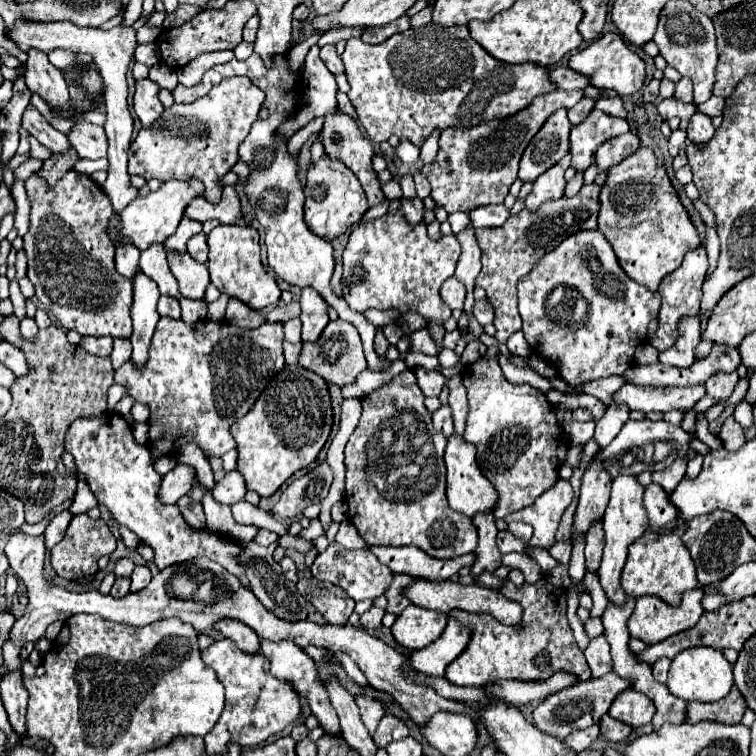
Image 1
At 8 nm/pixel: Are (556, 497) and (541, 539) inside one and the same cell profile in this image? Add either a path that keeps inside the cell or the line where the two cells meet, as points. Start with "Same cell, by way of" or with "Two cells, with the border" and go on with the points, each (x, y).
Same cell, by way of (544, 524)

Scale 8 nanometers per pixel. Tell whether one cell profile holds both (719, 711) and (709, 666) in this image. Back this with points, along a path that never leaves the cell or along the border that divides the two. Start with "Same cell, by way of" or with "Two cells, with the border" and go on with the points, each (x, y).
Two cells, with the border (687, 703), (717, 702), (718, 700), (725, 698), (735, 685)

